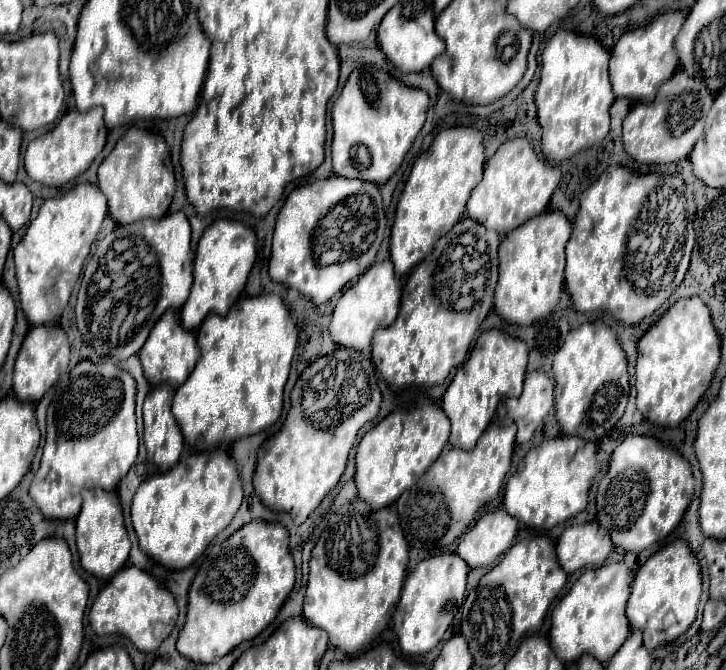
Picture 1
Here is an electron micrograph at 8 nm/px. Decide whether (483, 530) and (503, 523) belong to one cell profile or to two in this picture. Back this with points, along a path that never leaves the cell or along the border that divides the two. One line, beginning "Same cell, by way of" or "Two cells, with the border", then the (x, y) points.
Same cell, by way of (497, 530)

